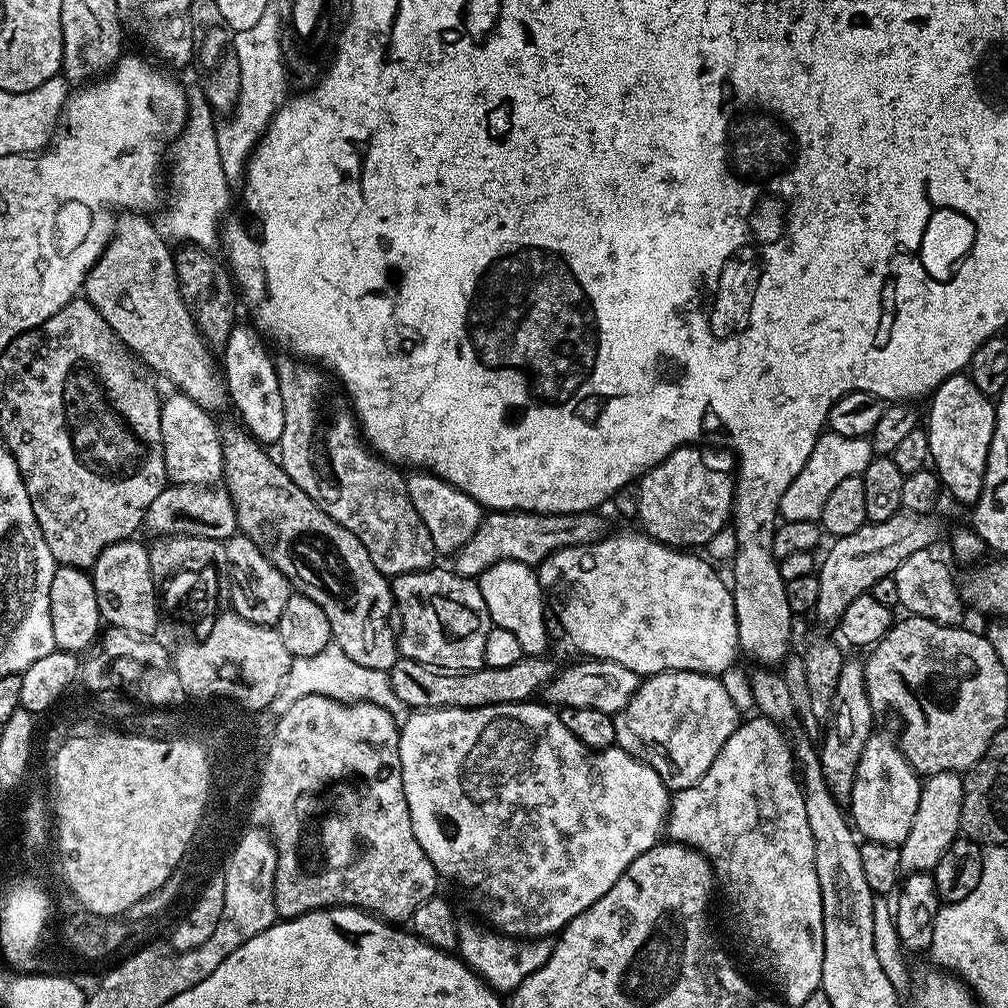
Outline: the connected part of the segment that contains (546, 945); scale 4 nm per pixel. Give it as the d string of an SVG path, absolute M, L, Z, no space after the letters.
M461 923L458 930L460 939L458 955L476 975L481 976L491 988L495 988L497 993L511 994L515 992L516 987L523 980L530 978L530 974L534 974L534 970L541 968L550 958L553 945L551 939L535 940L505 936L497 934L491 927L485 926L483 923L480 924Z

